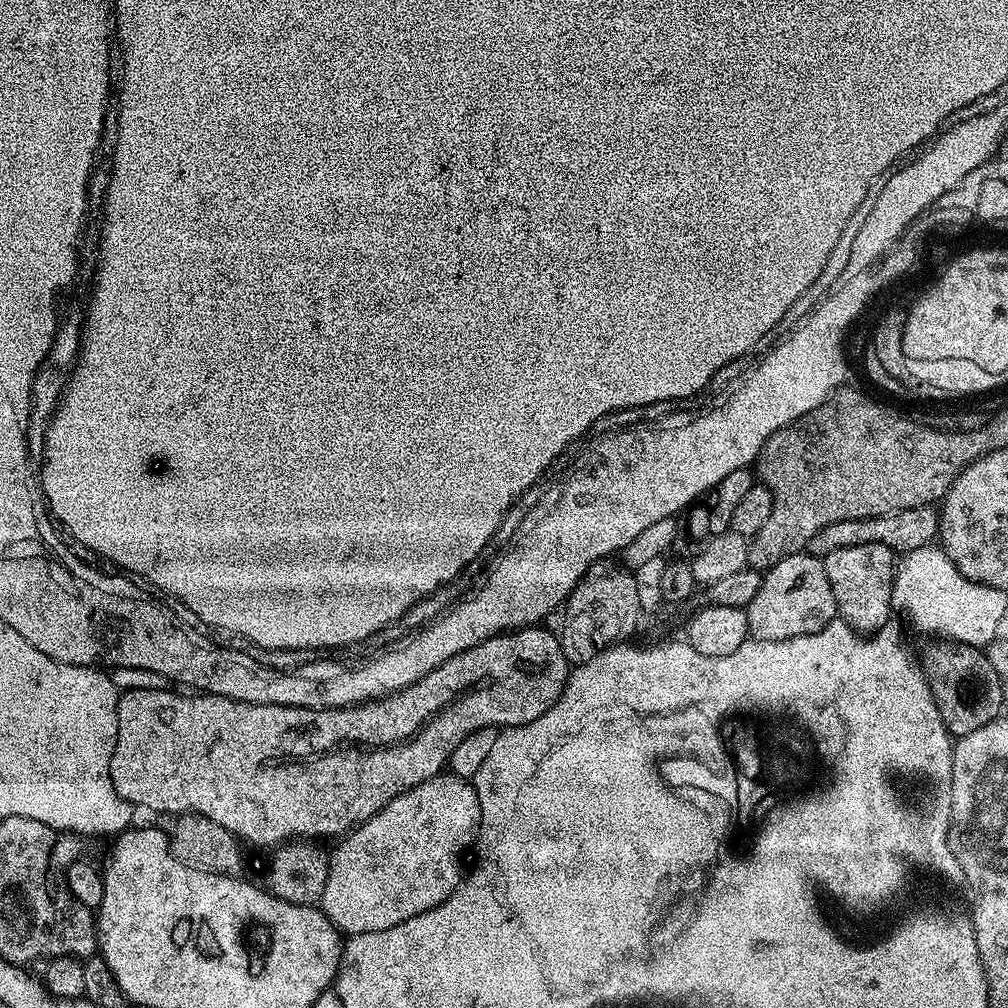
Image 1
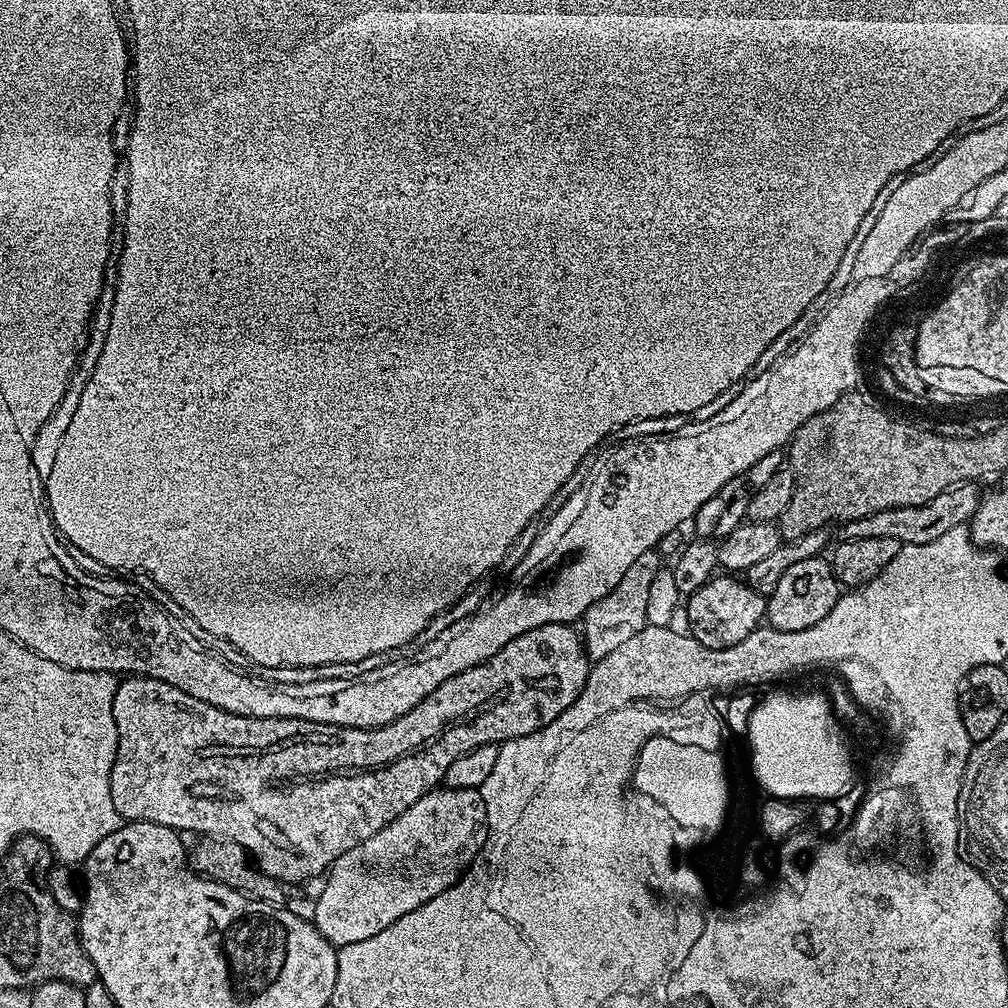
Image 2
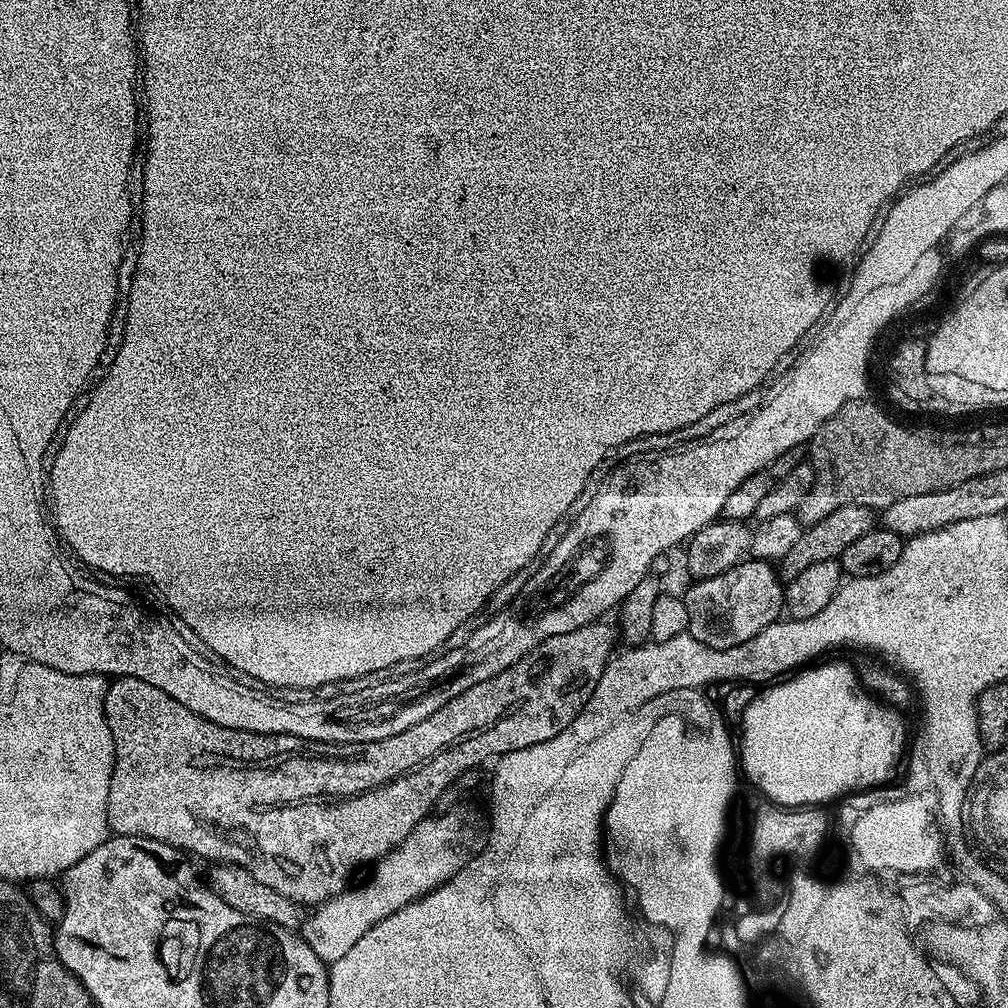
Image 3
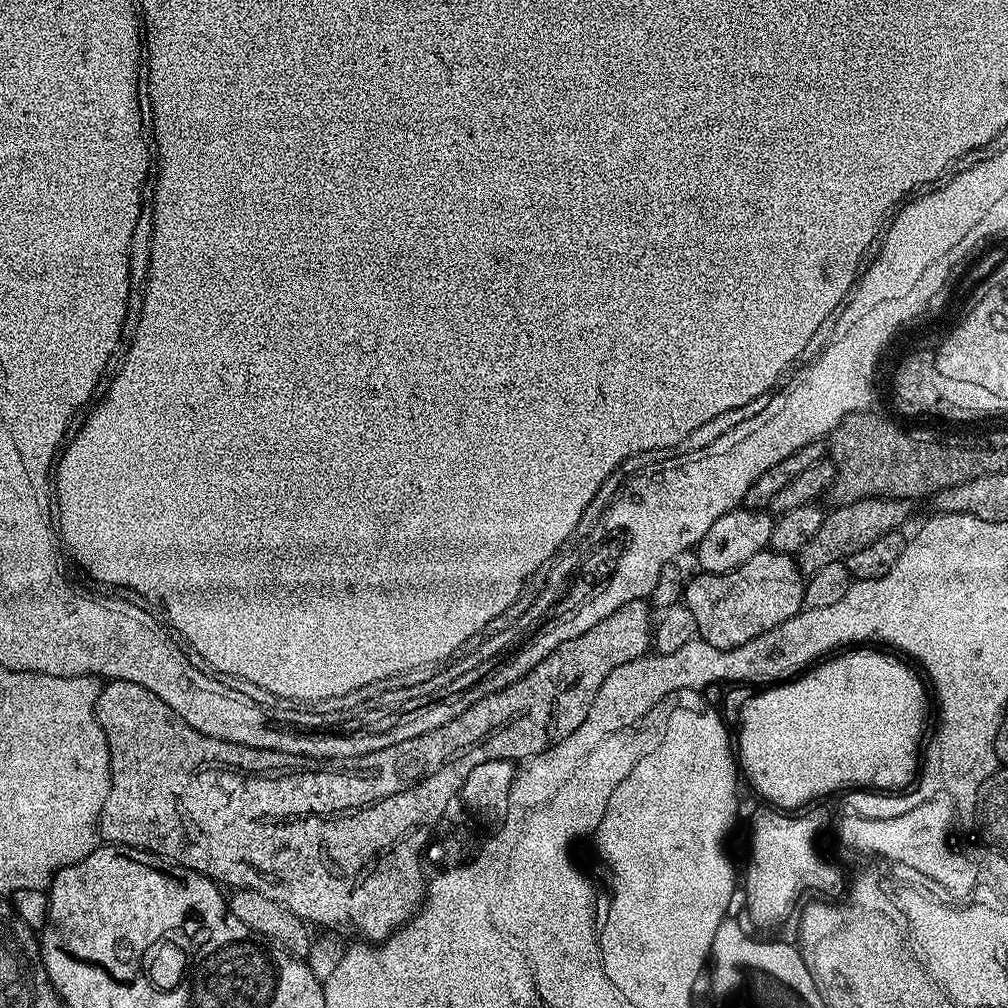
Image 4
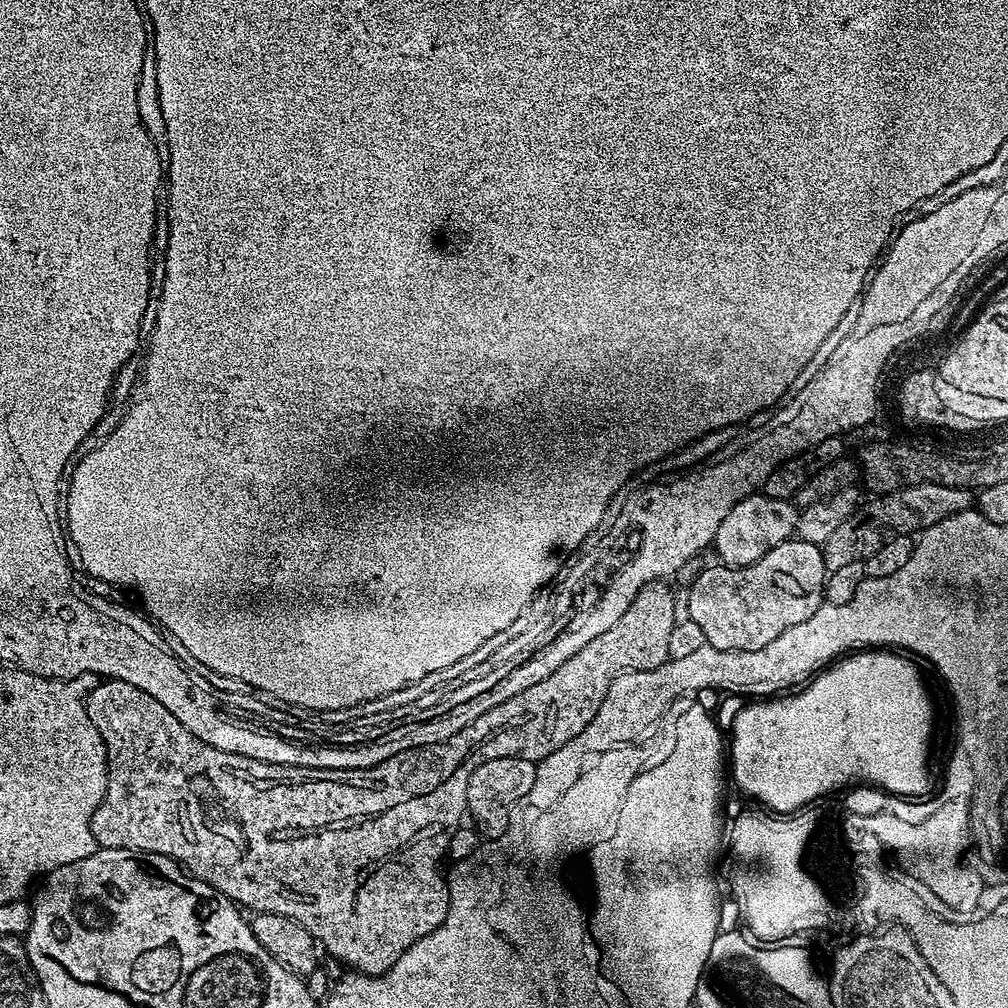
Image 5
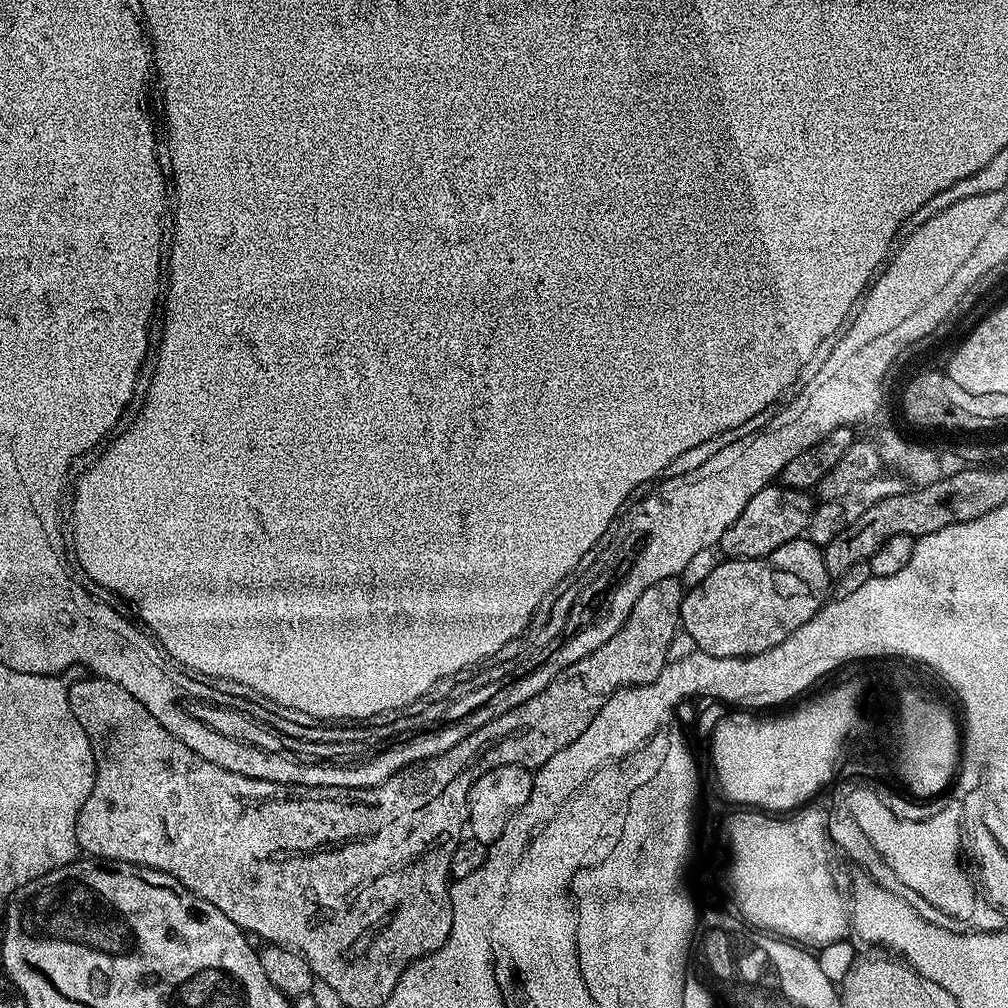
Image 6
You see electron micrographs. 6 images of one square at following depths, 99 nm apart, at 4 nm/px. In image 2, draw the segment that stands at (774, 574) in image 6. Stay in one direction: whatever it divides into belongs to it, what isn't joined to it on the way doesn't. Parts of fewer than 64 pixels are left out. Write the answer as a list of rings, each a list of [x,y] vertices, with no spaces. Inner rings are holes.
[[[732,574],[713,575],[712,579],[704,583],[697,592],[693,592],[687,597],[686,606],[687,602],[687,631],[698,642],[702,642],[702,646],[707,648],[738,646],[738,642],[742,642],[742,638],[746,638],[751,632],[755,632],[757,628],[761,627],[762,621],[766,616],[766,598],[762,594],[758,594],[743,579],[737,578]]]

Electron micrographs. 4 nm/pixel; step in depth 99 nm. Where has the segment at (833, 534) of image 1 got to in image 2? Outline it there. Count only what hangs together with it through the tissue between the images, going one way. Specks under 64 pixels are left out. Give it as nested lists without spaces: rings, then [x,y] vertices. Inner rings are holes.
[[[969,482],[954,488],[948,488],[938,498],[922,506],[902,506],[894,510],[878,510],[878,514],[870,514],[866,518],[843,521],[842,534],[844,540],[861,540],[862,538],[894,538],[902,544],[925,544],[934,542],[946,534],[946,530],[967,525],[982,499],[975,483]]]

